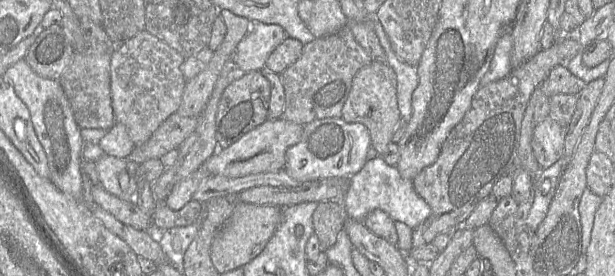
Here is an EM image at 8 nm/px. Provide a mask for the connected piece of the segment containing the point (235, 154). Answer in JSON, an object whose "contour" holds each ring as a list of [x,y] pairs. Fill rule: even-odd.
{"contour":[[[283,118],[268,119],[244,134],[229,147],[217,149],[201,167],[210,175],[222,175],[232,178],[279,171],[285,167],[287,149],[301,140],[303,127]]]}

